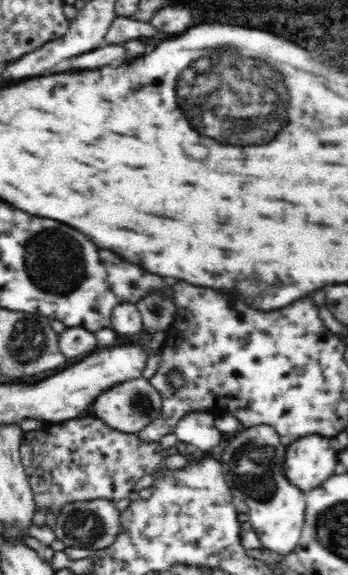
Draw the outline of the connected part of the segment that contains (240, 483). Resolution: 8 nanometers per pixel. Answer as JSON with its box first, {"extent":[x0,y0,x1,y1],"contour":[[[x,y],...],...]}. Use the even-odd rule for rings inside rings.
{"extent":[215,425,306,555],"contour":[[[268,425],[247,428],[243,432],[237,433],[229,440],[223,440],[219,448],[221,454],[215,456],[221,461],[222,471],[229,487],[241,492],[241,498],[248,507],[247,516],[252,524],[252,529],[256,532],[263,547],[277,551],[277,554],[287,555],[294,550],[300,539],[302,528],[304,527],[306,496],[297,486],[285,477],[285,445],[281,443],[278,433]]]}

